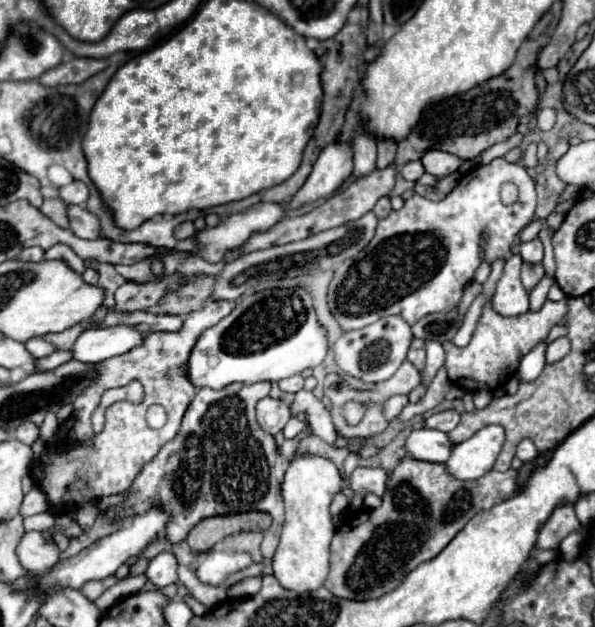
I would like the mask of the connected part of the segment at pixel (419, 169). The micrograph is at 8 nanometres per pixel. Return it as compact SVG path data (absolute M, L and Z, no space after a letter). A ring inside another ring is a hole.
M410 161L400 169L400 173L406 181L418 181L424 175L424 165L420 161Z

